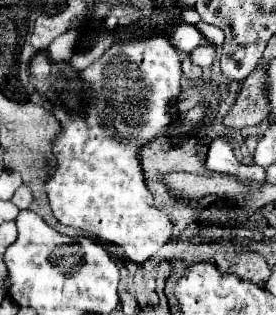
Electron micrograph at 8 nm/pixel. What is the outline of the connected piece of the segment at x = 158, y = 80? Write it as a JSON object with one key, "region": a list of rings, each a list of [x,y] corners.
{"region":[[[157,35],[143,41],[127,41],[123,45],[113,45],[101,59],[81,71],[81,77],[91,83],[91,103],[87,105],[85,119],[81,115],[65,113],[61,107],[55,107],[55,115],[63,125],[63,133],[55,139],[55,161],[57,169],[47,181],[45,191],[53,215],[59,223],[69,227],[79,227],[91,237],[121,245],[127,257],[135,263],[145,263],[151,255],[159,251],[171,237],[173,225],[167,215],[153,205],[153,195],[149,193],[143,171],[137,159],[137,151],[147,141],[153,141],[171,125],[169,107],[175,103],[181,87],[181,59],[177,49],[169,43],[167,37]]]}

